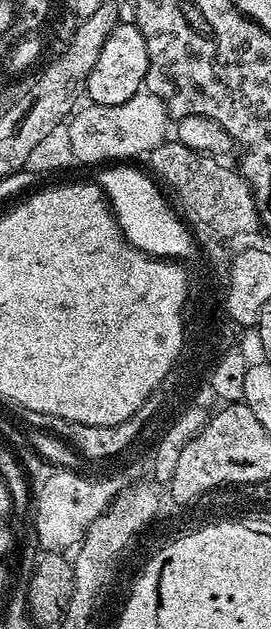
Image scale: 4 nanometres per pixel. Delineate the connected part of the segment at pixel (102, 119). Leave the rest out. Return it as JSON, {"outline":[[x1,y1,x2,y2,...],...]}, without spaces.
{"outline":[[147,92,132,96,132,100,124,100,124,104,111,106,86,104,81,110,82,107,69,119,64,137,78,162,80,160,110,164,115,160,134,160,130,158,136,157,137,154,149,155,152,148,167,141,166,125,169,123,171,125,172,122,162,99]]}

